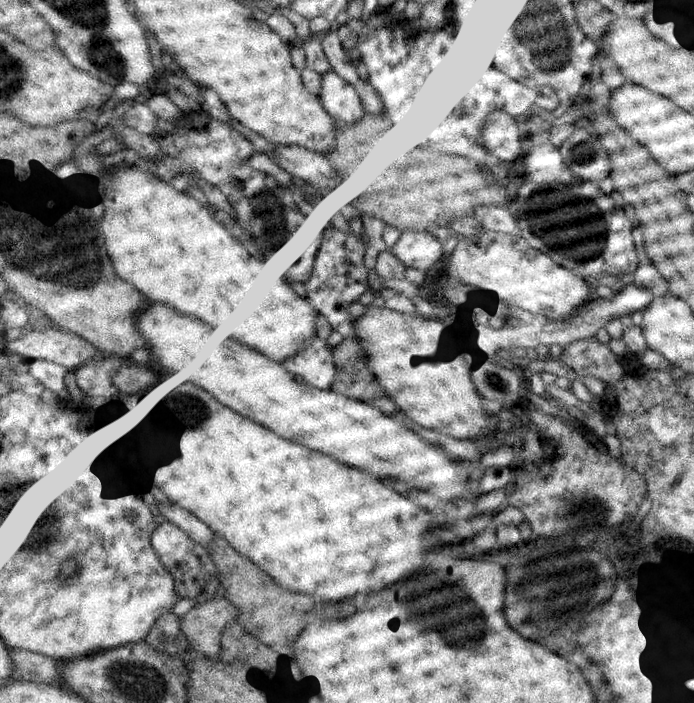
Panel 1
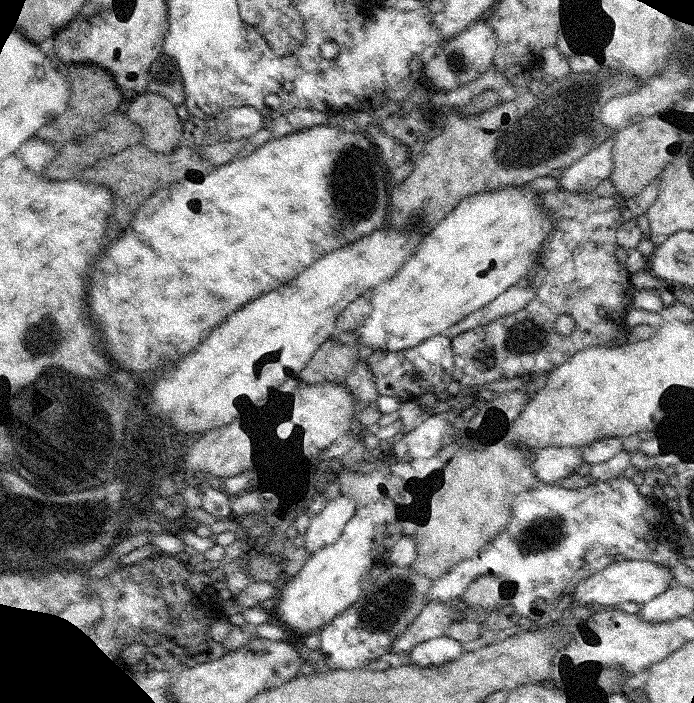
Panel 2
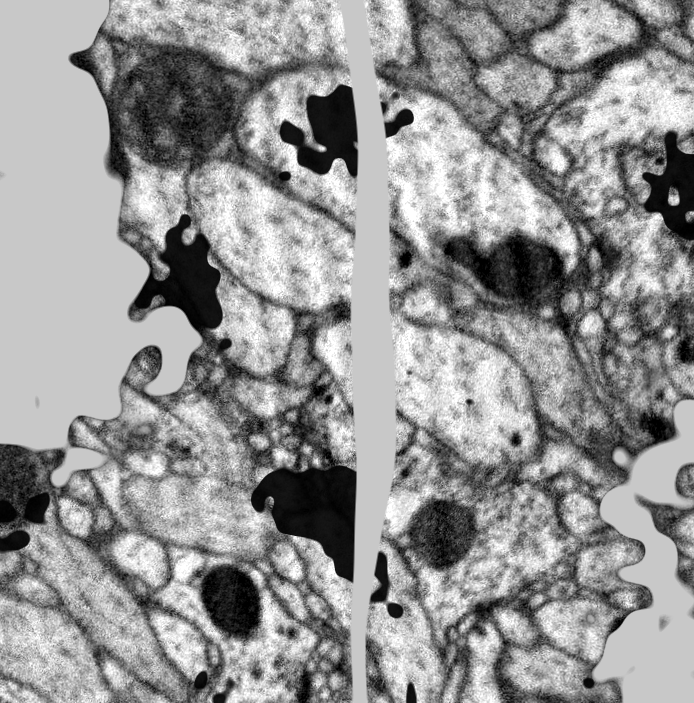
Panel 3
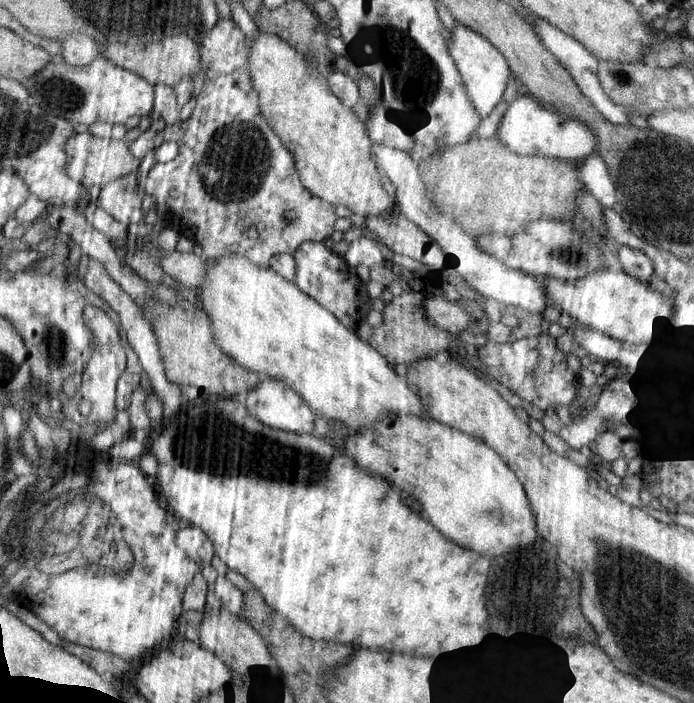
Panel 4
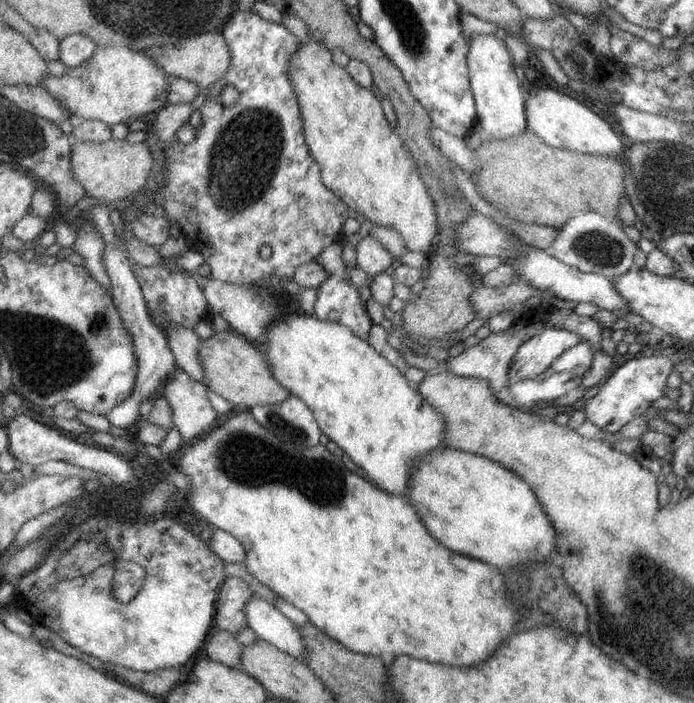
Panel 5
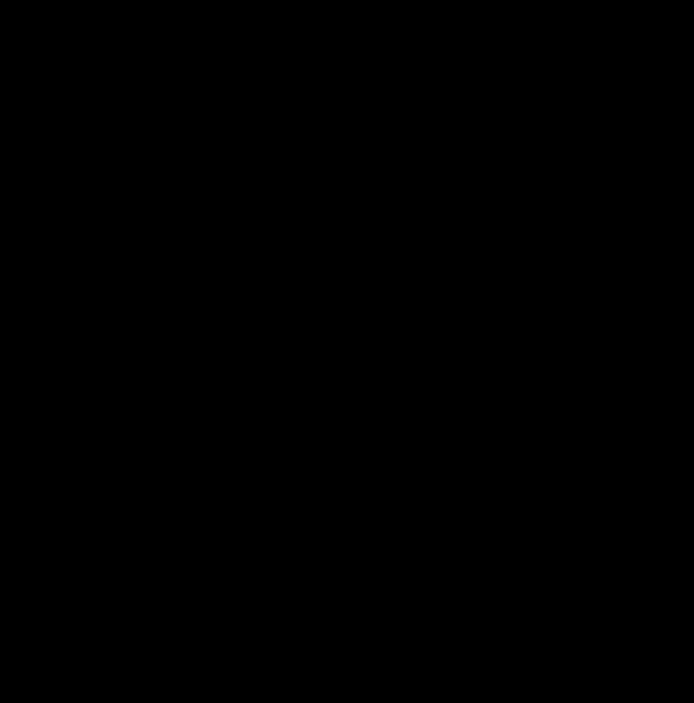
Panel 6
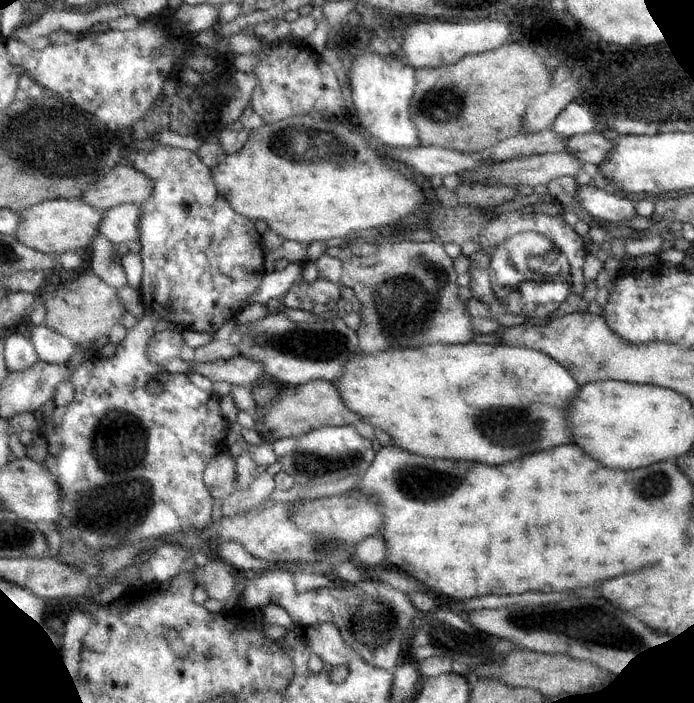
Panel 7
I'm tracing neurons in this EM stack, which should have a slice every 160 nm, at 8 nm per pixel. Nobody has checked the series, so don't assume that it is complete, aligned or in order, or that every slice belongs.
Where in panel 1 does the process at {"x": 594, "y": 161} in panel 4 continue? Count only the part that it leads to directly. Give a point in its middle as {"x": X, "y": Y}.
{"x": 586, "y": 156}

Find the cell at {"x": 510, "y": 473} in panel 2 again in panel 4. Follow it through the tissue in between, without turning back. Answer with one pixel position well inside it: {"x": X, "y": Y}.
{"x": 493, "y": 192}

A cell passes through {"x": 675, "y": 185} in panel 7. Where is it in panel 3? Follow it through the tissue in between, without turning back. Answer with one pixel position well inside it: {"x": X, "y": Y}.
{"x": 126, "y": 420}

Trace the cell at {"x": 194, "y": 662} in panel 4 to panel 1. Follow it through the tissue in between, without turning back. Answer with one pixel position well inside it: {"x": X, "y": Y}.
{"x": 136, "y": 686}

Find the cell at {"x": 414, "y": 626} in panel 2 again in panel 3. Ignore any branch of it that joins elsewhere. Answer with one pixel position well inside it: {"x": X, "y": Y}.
{"x": 76, "y": 484}

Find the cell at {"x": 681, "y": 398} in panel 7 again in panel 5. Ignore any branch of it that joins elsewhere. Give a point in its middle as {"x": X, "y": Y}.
{"x": 470, "y": 504}

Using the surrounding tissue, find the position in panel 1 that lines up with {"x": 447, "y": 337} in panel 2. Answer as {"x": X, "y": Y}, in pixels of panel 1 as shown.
{"x": 297, "y": 278}

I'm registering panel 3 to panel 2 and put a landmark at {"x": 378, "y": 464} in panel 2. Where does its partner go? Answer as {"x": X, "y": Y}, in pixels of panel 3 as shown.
{"x": 247, "y": 429}

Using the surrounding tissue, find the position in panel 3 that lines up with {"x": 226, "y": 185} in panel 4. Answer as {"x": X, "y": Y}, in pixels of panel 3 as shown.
{"x": 458, "y": 515}

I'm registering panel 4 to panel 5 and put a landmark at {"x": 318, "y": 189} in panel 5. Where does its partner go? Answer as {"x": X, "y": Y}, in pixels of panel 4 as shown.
{"x": 302, "y": 189}

